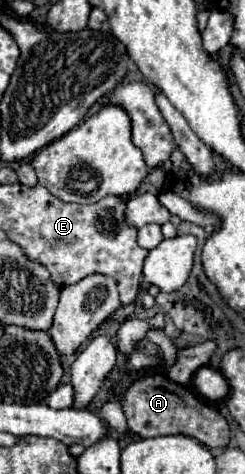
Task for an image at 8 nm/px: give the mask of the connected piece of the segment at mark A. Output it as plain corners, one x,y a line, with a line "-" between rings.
145,376
123,394
123,408
129,430
141,438
163,434
185,434
209,448
225,448
229,444
227,420
209,404
199,402
189,388
181,388
165,376

